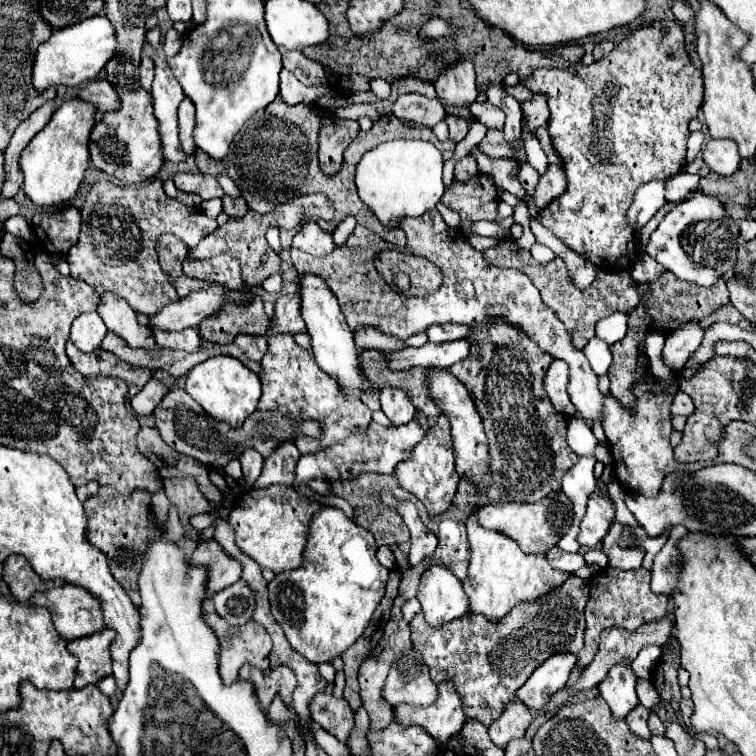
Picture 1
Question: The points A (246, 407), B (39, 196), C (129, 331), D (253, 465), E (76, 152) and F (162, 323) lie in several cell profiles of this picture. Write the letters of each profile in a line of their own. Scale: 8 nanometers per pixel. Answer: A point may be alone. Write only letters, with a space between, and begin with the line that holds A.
A
B E
C
D
F

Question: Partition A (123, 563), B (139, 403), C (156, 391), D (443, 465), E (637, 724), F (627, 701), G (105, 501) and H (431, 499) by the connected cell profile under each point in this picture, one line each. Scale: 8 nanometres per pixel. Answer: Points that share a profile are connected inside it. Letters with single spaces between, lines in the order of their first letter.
A G
B C
D H
E
F

